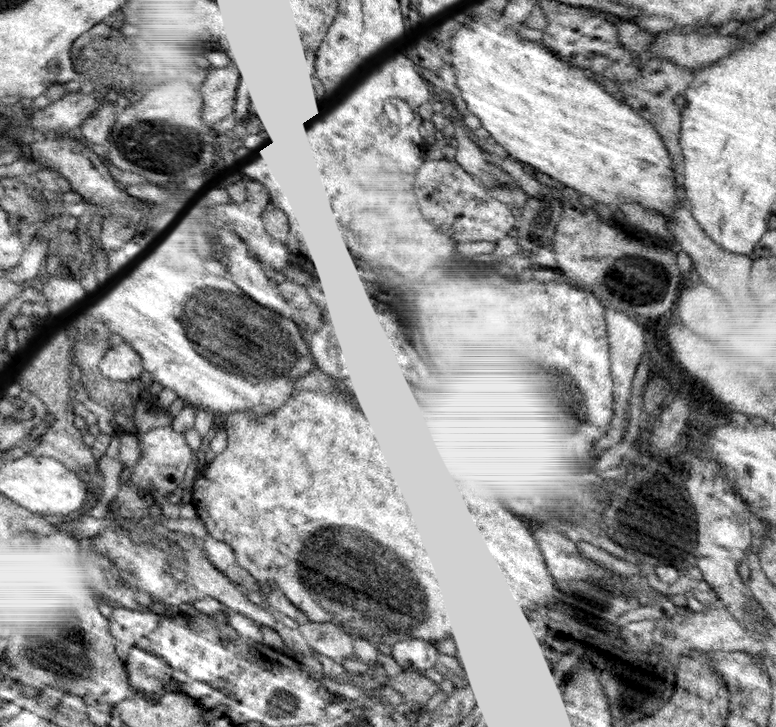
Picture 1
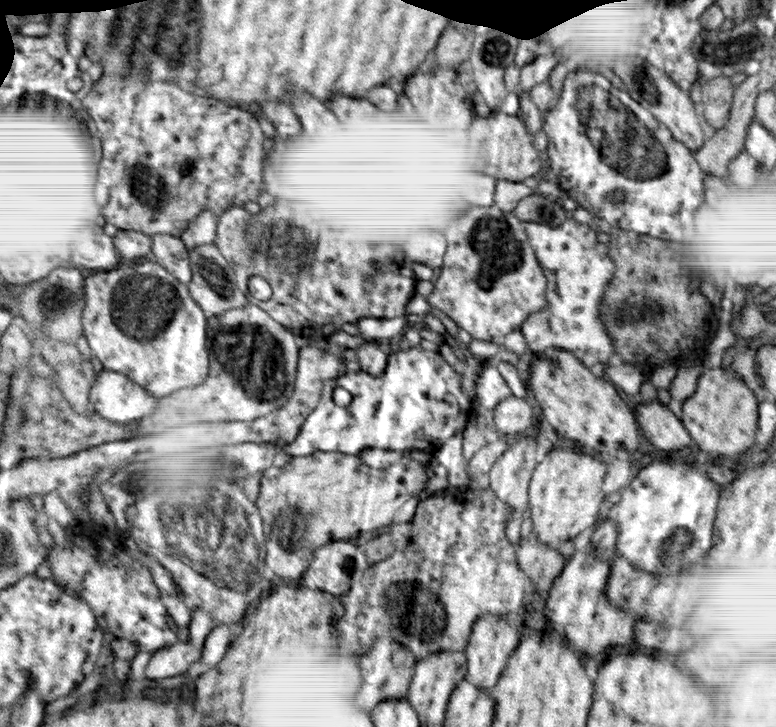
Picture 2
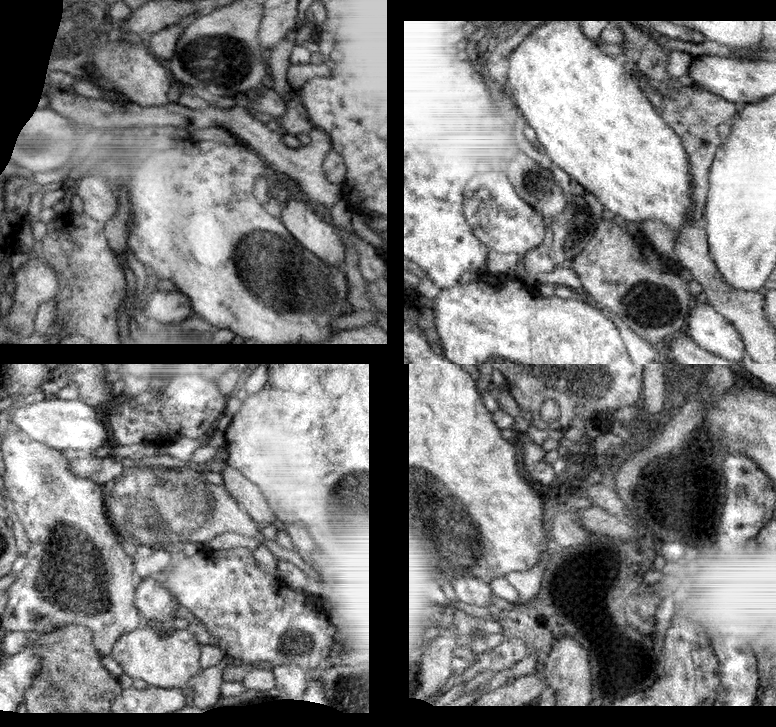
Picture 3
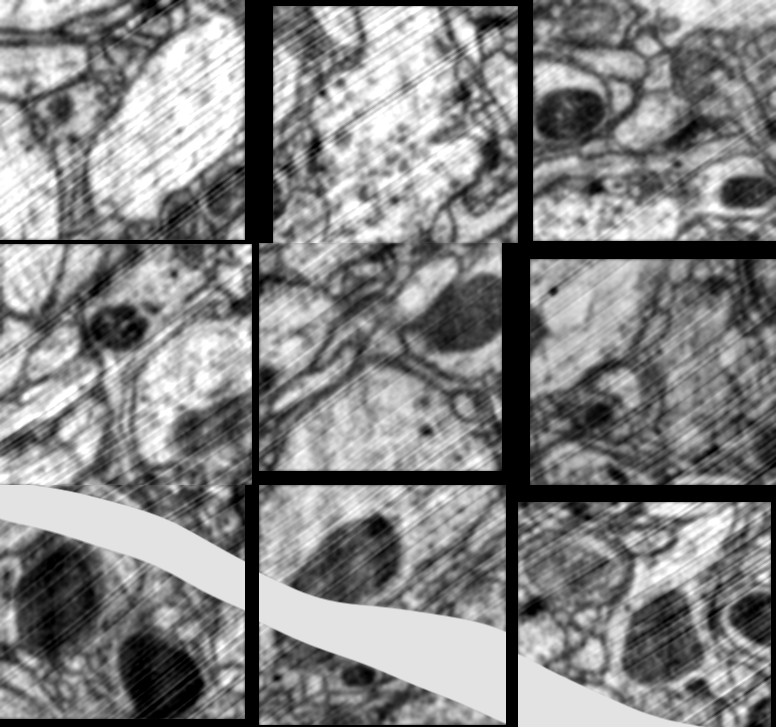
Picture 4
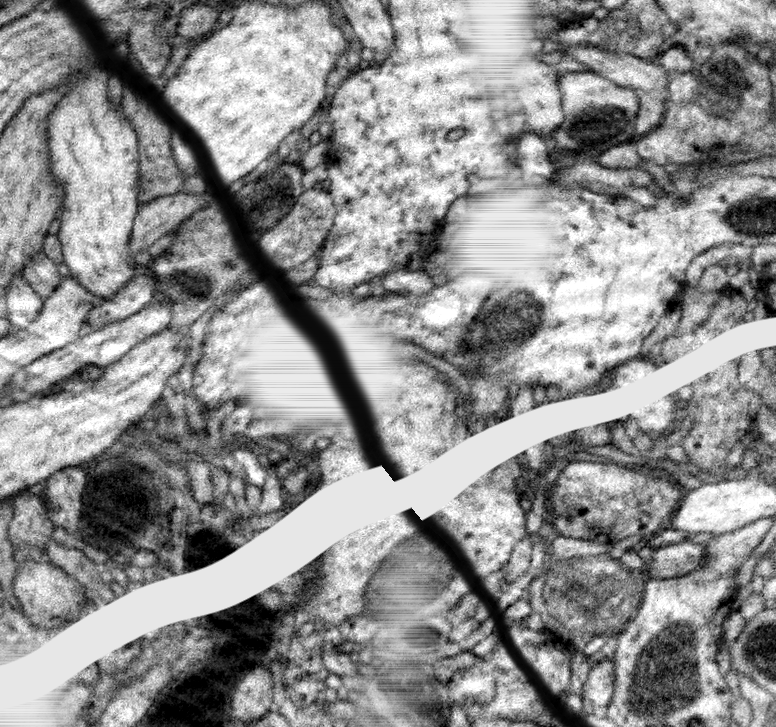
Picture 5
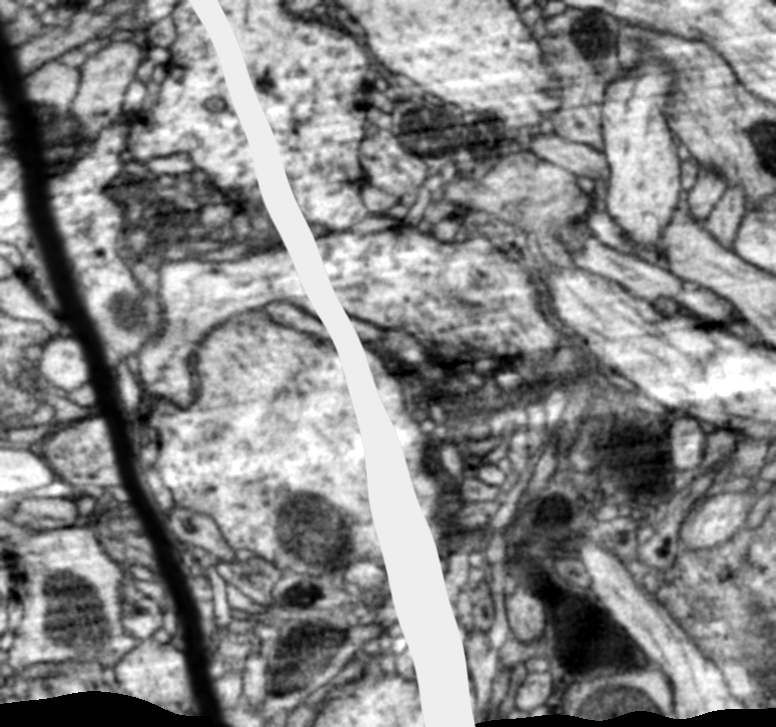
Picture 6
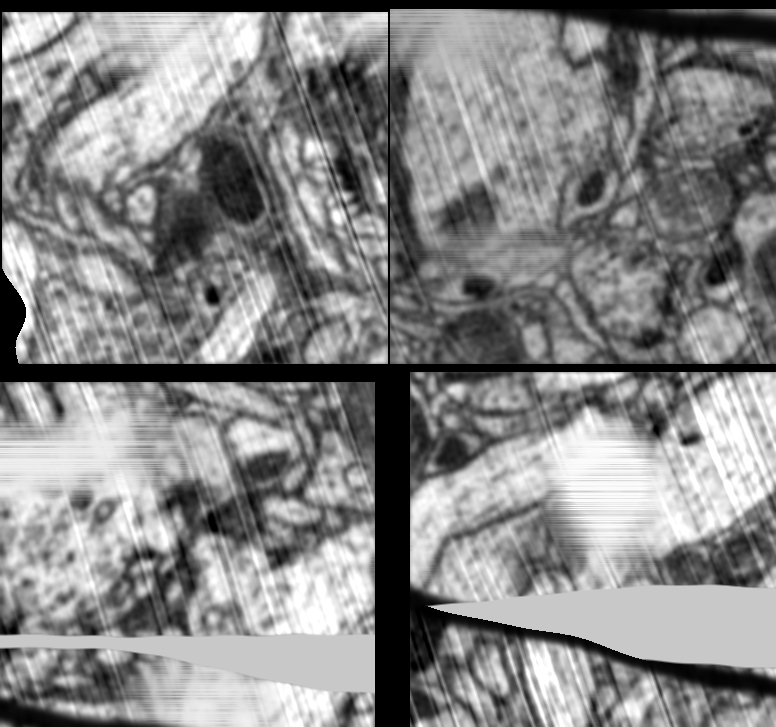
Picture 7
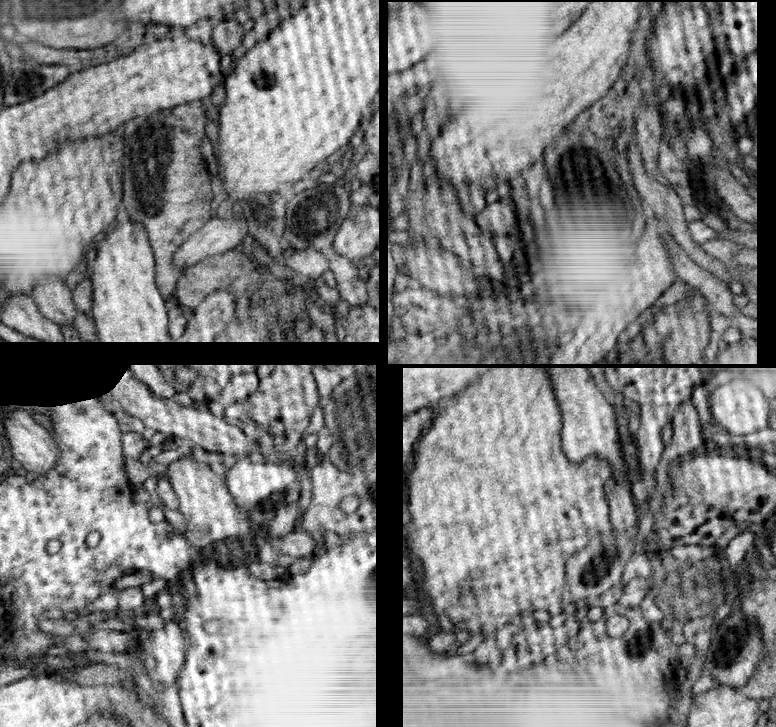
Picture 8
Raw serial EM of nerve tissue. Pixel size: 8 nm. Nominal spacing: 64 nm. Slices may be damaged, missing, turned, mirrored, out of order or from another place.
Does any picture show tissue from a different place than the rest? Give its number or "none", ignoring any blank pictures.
2

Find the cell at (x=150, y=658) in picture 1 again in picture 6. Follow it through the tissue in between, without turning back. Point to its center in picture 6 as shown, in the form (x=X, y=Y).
(x=140, y=616)

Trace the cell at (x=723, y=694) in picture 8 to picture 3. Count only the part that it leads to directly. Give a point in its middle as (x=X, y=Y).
(x=168, y=660)

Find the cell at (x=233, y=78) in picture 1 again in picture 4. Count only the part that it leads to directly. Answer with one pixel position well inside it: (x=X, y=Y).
(x=500, y=75)

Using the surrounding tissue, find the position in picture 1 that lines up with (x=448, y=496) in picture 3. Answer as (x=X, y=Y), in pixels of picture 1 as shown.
(x=382, y=554)

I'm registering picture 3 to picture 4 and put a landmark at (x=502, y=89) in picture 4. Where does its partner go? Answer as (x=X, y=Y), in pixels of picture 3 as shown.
(x=277, y=27)

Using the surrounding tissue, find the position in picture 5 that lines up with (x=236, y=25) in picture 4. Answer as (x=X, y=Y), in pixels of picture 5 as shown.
(x=290, y=27)

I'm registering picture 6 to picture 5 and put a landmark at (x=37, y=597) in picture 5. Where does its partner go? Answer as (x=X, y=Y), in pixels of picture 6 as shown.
(x=713, y=541)

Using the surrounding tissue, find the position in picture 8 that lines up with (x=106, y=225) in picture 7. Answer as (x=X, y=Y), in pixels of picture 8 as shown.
(x=463, y=240)

